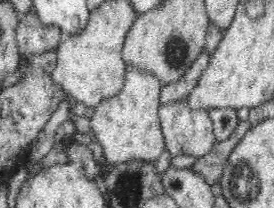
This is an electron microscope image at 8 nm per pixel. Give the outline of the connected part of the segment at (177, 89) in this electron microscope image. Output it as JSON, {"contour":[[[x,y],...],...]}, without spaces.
{"contour":[[[204,48],[200,56],[190,64],[190,68],[184,74],[184,77],[176,82],[162,86],[159,100],[162,102],[183,99],[189,96],[189,92],[198,84],[209,62],[209,52]]]}

